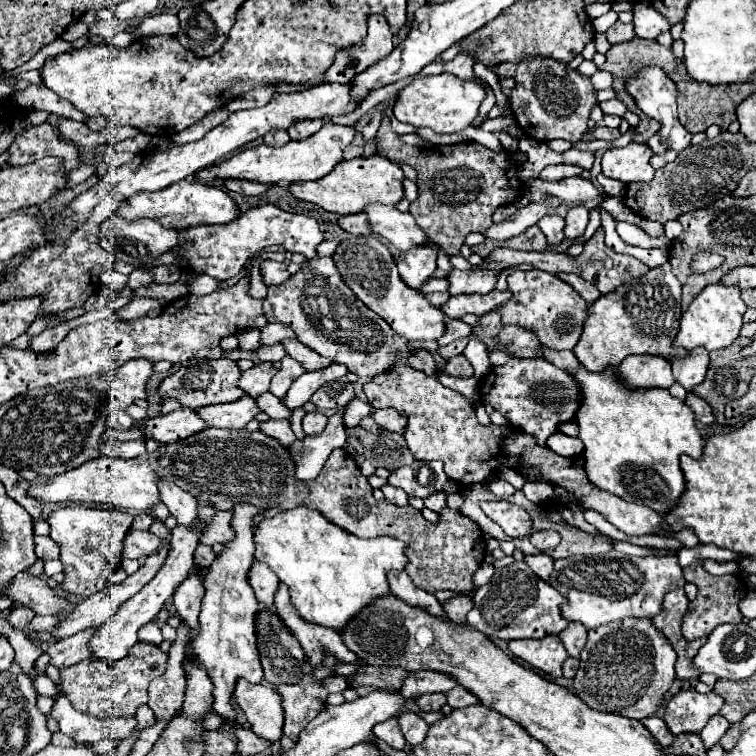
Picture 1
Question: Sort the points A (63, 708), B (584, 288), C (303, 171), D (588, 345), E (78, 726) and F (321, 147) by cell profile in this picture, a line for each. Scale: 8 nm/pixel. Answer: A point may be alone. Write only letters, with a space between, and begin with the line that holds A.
A E
B
C F
D

